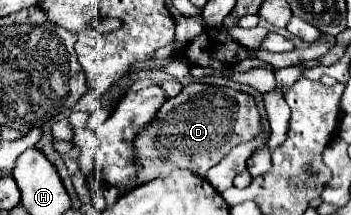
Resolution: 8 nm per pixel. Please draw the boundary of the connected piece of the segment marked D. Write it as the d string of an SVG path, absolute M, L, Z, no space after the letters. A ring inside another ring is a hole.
M191 83L177 97L167 99L163 109L171 115L157 115L135 141L143 181L165 177L171 169L191 169L205 177L235 145L251 141L261 131L261 115L253 97L229 87Z

